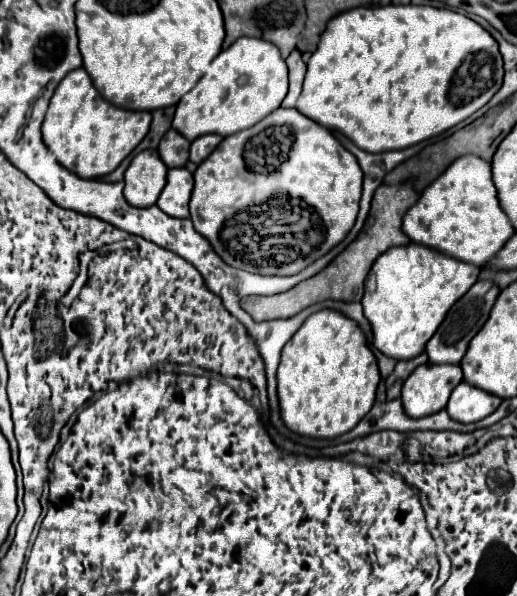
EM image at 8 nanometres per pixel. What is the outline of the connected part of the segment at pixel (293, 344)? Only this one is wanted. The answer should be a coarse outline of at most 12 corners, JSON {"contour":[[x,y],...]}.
{"contour":[[306,318],[284,346],[280,418],[334,440],[380,372],[356,322]]}

